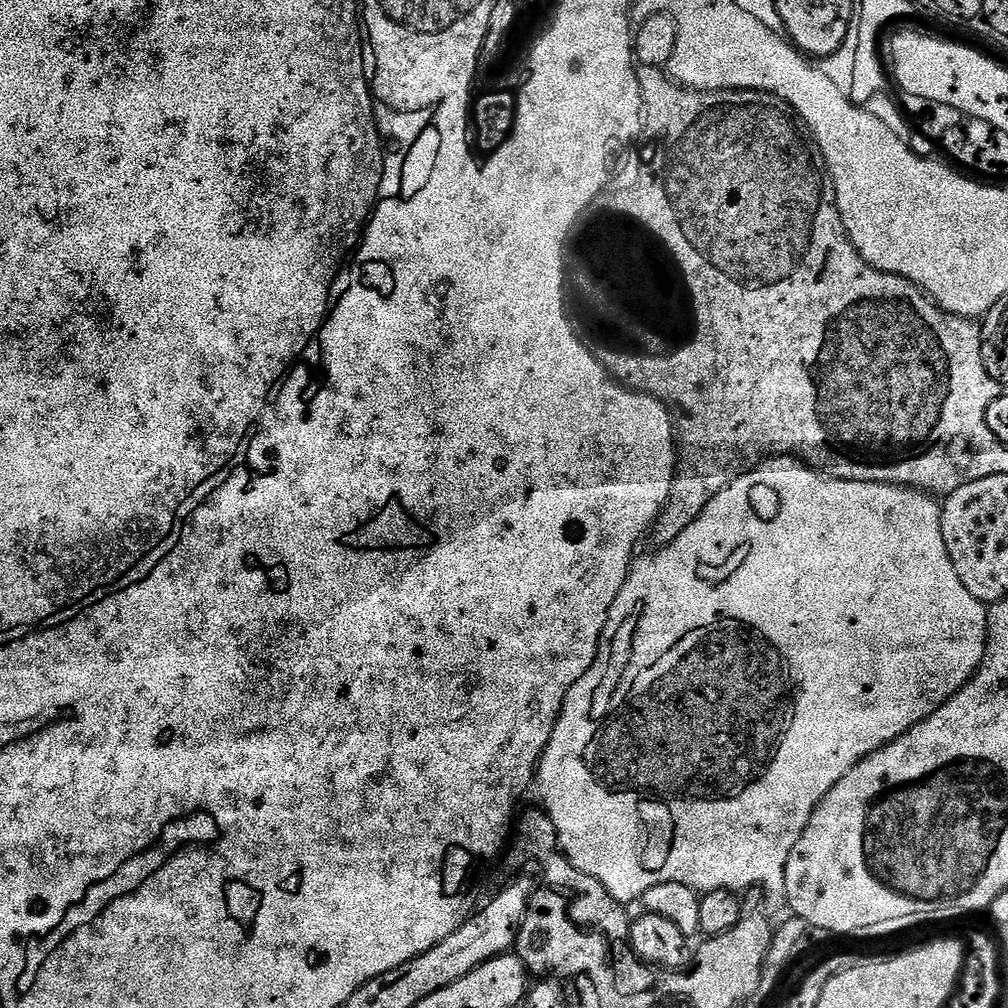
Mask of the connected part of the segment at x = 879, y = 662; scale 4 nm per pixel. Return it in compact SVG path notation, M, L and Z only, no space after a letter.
M773 456L761 460L755 468L749 468L739 478L730 481L714 498L710 498L702 514L698 514L698 518L694 518L694 522L690 522L690 526L686 526L686 530L682 530L682 534L678 534L674 542L663 545L653 556L644 556L641 560L640 557L633 559L626 582L614 598L604 628L600 632L596 657L586 674L582 674L582 678L578 678L576 685L566 694L560 717L554 726L554 734L550 734L550 742L540 756L538 771L534 777L535 783L540 783L540 792L544 795L542 808L556 831L559 851L567 856L568 861L578 870L582 870L582 874L593 876L622 906L628 906L635 900L637 903L638 897L643 898L650 886L662 886L662 882L682 882L682 886L692 888L697 894L723 891L735 893L736 888L748 890L753 886L760 886L756 884L770 884L764 889L766 896L783 895L782 870L790 858L790 850L794 850L802 830L805 829L809 814L819 804L821 797L864 757L894 742L918 722L930 718L930 714L942 707L957 690L965 688L980 668L984 657L984 642L988 639L988 608L978 598L974 598L974 594L970 594L970 590L962 586L962 578L954 574L954 562L950 562L950 554L946 554L946 542L942 542L940 510L941 505L933 497L917 488L906 488L903 484L839 480L807 467L803 460L794 456Z

